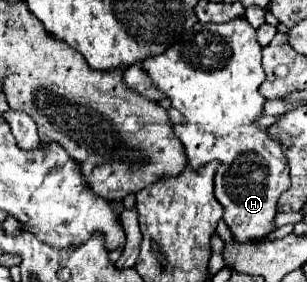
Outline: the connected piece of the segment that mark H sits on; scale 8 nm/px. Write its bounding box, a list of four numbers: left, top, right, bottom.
[140,17,290,241]

